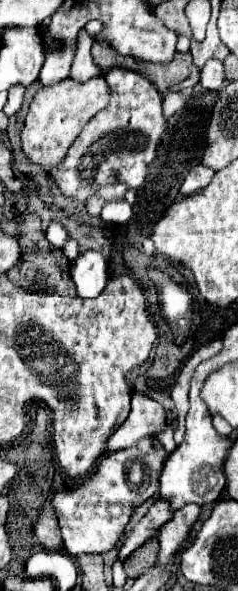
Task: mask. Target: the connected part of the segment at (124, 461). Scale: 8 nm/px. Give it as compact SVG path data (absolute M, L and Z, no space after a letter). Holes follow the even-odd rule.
M145 437L133 447L127 447L123 451L103 457L99 467L93 473L89 473L81 481L81 485L57 491L51 499L51 505L57 513L67 553L71 557L77 557L81 553L111 551L117 545L135 509L141 507L147 499L151 499L153 493L157 491L159 475L163 471L167 457L169 453L163 449L163 445L155 437ZM135 459L145 459L145 467L149 473L149 483L139 487L139 493L135 493L135 487L131 487L131 483L127 481L127 465ZM155 471L157 471L157 481L155 481Z

